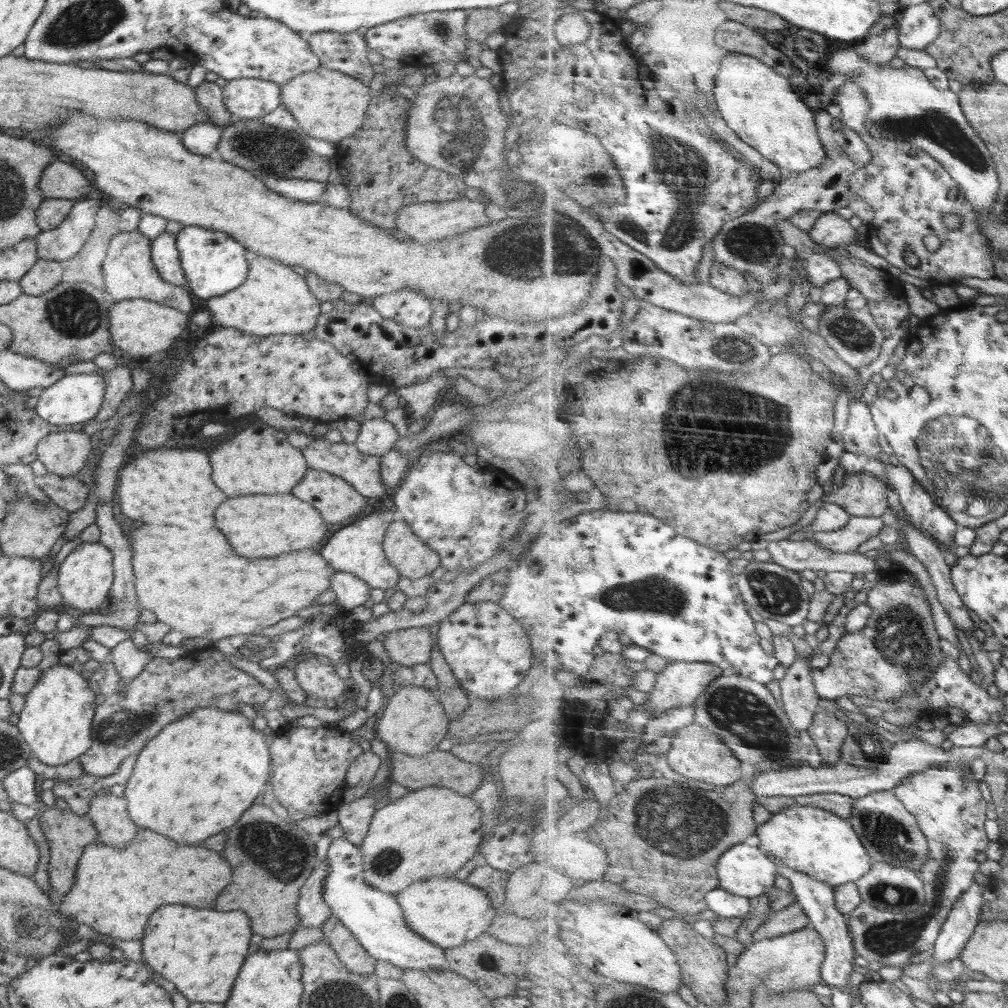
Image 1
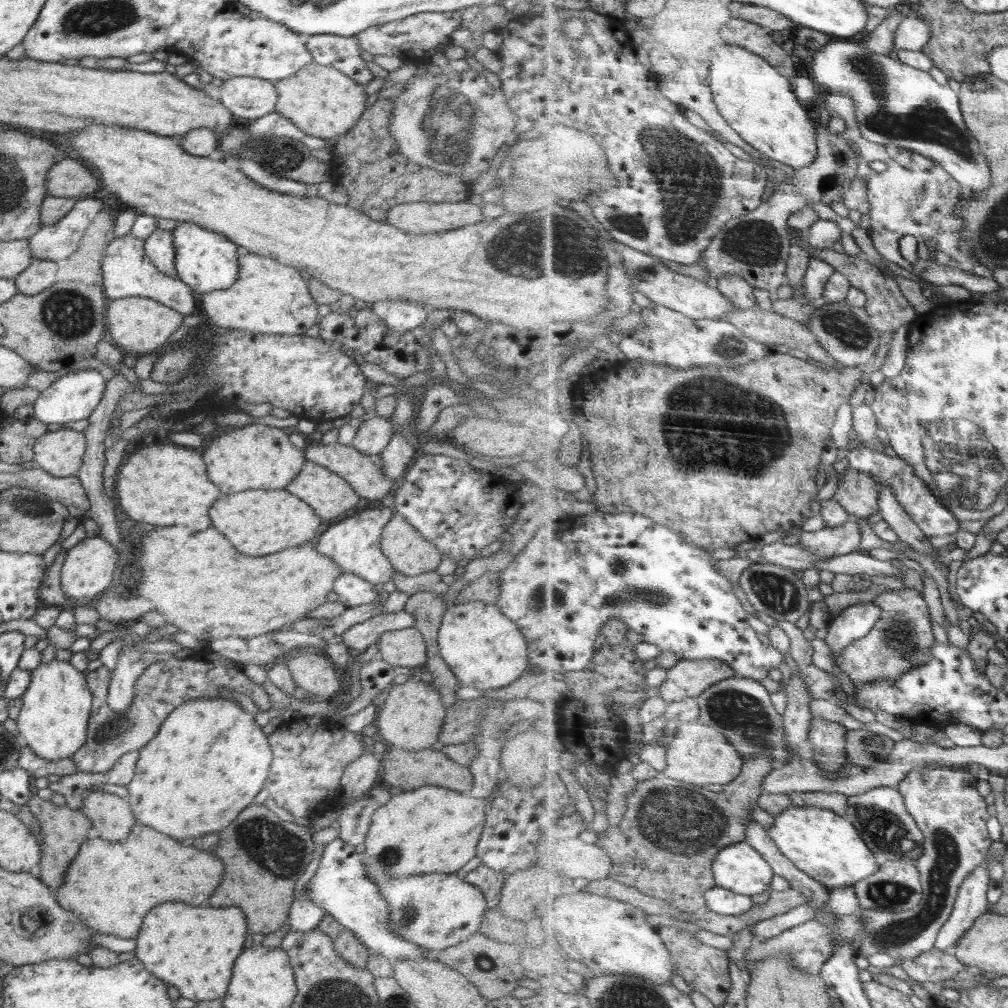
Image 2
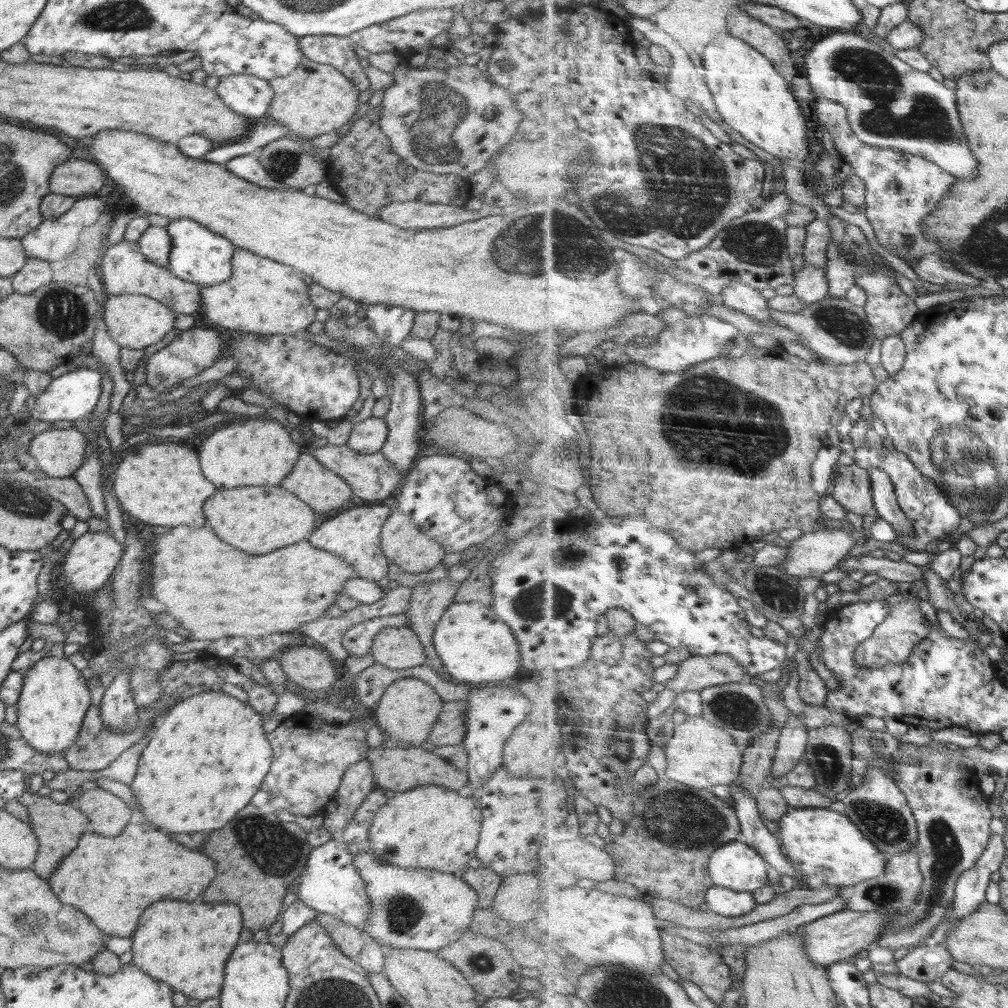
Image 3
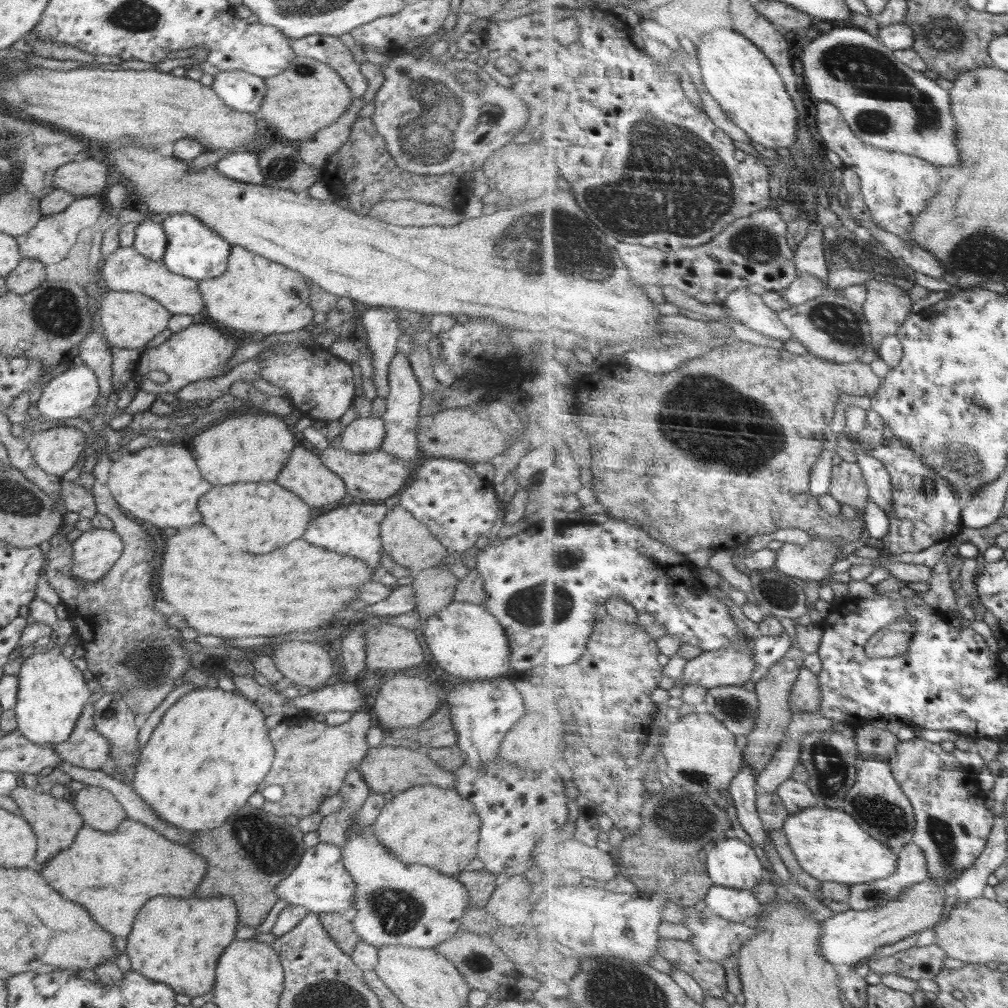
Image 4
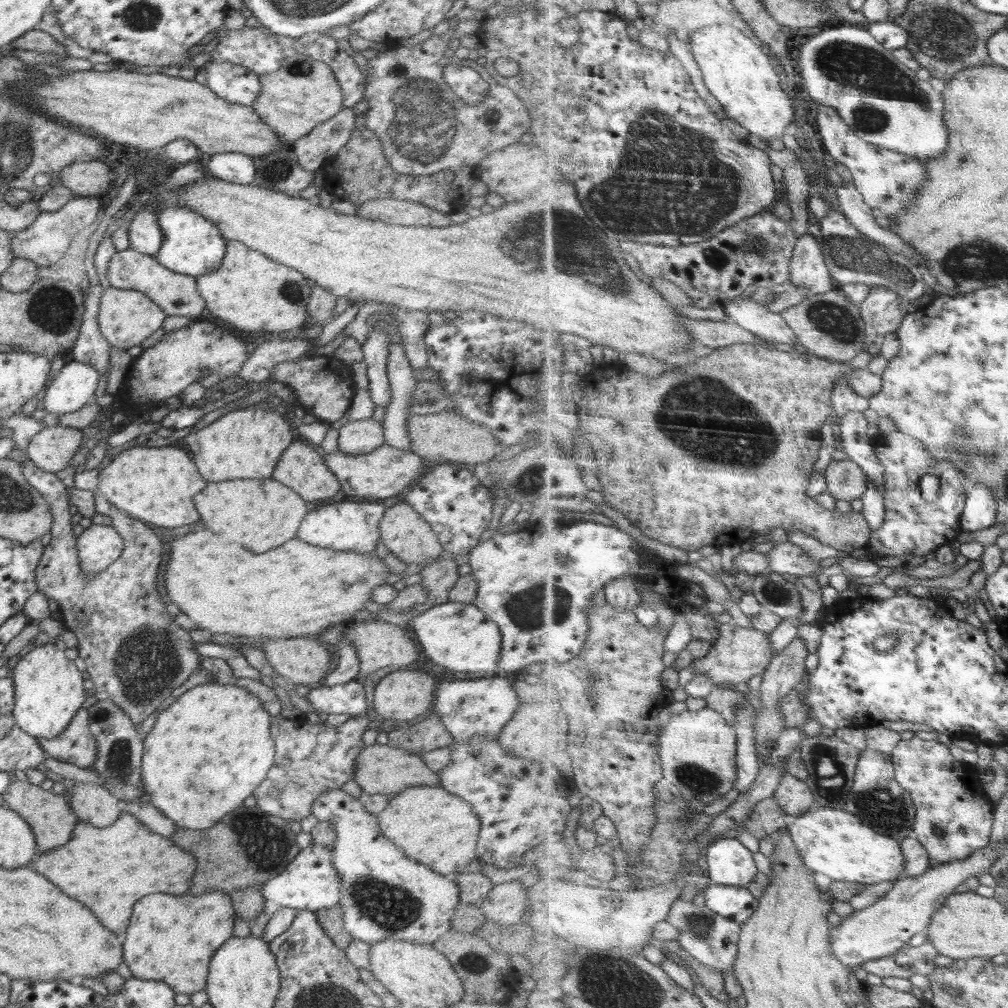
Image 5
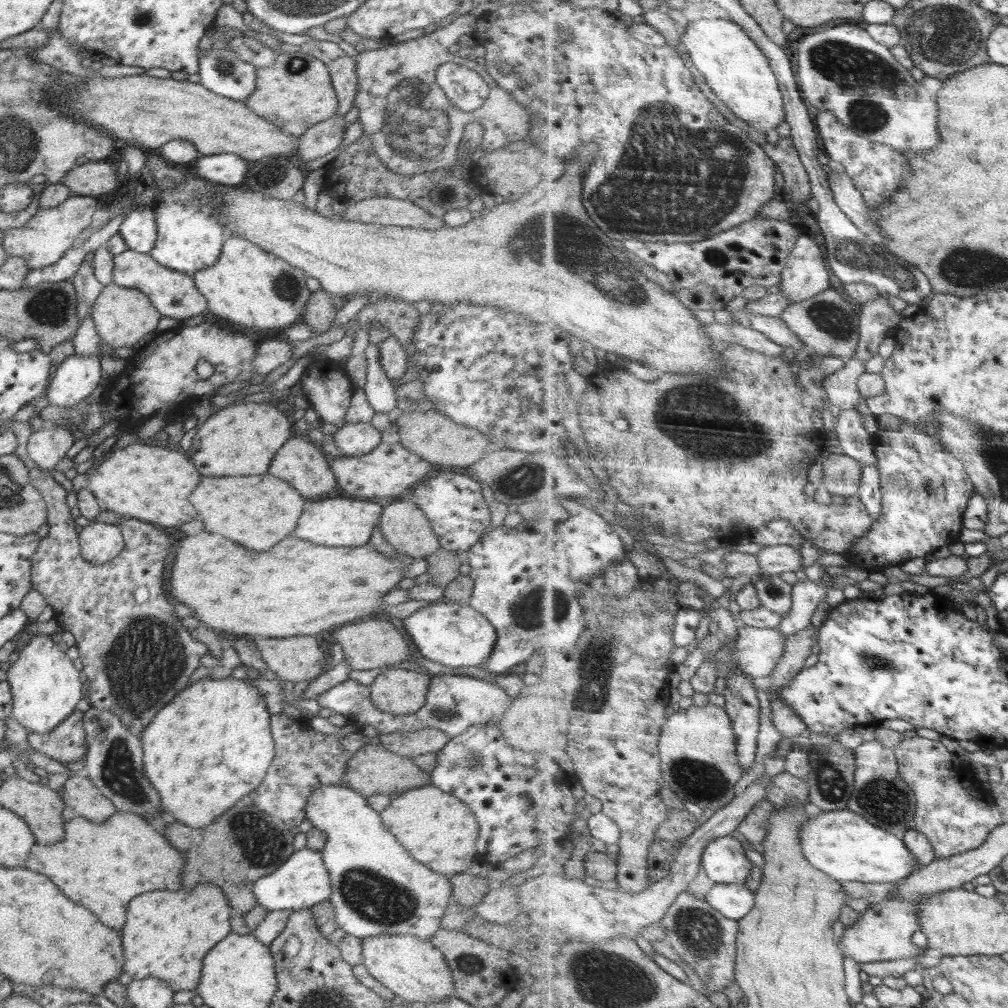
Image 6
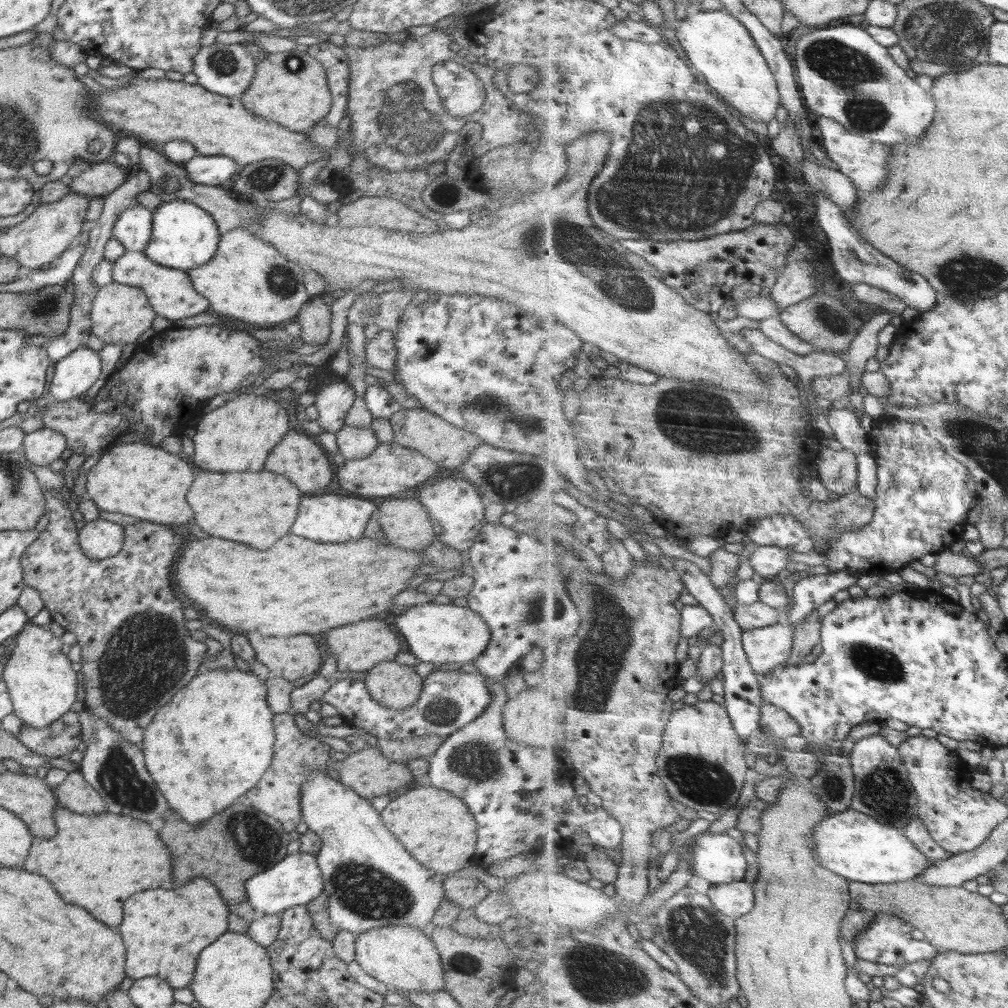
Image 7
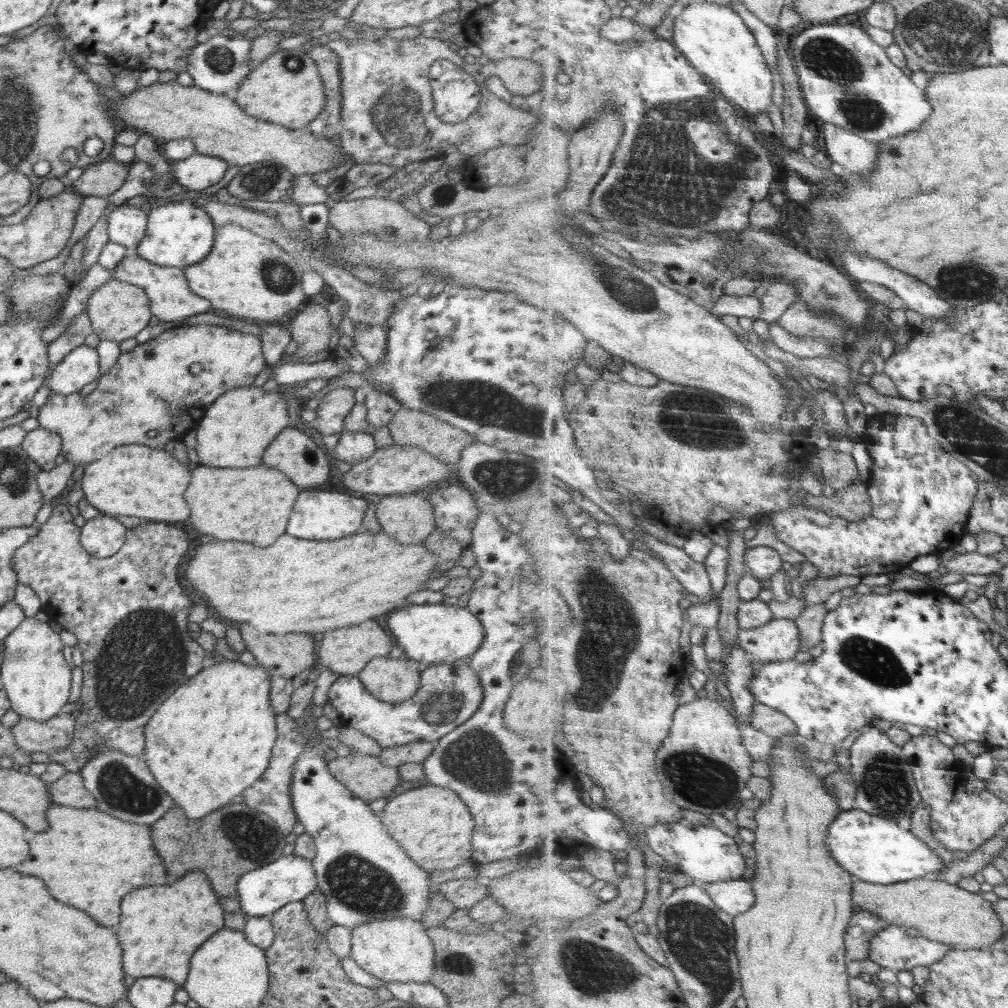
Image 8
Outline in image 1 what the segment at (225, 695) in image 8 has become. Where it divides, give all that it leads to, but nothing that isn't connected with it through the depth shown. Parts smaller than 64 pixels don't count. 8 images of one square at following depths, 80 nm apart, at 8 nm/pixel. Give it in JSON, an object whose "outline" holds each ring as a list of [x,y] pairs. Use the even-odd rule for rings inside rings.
{"outline":[[[198,707],[166,725],[137,754],[123,796],[127,802],[128,814],[140,828],[164,834],[182,845],[204,842],[224,828],[234,826],[242,812],[252,806],[254,798],[262,792],[268,780],[270,762],[264,734],[256,731],[252,720],[238,711]]]}

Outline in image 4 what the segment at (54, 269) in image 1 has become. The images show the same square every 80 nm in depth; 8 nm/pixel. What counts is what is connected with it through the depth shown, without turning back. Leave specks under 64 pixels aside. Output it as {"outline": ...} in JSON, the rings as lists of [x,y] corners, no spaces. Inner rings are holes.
{"outline":[[[23,258],[19,265],[4,277],[8,291],[23,295],[35,288],[47,279],[46,264],[39,260]]]}

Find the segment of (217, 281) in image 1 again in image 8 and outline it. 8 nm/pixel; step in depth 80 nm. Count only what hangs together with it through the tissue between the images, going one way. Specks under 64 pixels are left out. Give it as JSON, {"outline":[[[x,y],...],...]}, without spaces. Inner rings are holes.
{"outline":[[[191,201],[167,202],[166,205],[151,208],[147,213],[146,234],[131,253],[160,266],[179,269],[203,261],[214,244],[215,226],[210,215]]]}

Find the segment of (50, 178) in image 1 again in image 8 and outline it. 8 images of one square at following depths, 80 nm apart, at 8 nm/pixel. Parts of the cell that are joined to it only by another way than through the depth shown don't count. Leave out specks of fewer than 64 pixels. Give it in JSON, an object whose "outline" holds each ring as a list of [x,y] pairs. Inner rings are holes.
{"outline":[[[111,159],[90,165],[72,184],[75,192],[83,196],[108,197],[116,192],[126,180],[129,166]]]}

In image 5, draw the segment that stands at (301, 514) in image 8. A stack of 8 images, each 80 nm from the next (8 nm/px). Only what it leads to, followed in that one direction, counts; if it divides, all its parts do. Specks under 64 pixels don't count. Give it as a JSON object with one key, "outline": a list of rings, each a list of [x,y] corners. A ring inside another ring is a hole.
{"outline":[[[346,499],[328,504],[318,510],[308,511],[302,519],[296,536],[314,546],[376,556],[375,546],[377,540],[381,538],[379,524],[385,510],[382,503],[374,502],[374,500],[364,502],[364,500]]]}

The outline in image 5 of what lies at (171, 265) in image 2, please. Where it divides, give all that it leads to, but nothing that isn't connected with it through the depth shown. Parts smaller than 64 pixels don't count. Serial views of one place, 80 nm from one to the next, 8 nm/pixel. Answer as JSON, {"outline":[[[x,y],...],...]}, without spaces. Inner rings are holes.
{"outline":[[[145,209],[137,212],[135,218],[127,223],[129,248],[154,257],[161,249],[164,238],[157,221],[156,211]]]}

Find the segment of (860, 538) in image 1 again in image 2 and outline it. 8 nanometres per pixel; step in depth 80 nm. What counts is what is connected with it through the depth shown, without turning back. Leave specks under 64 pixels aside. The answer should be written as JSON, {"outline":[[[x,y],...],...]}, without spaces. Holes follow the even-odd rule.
{"outline":[[[851,516],[846,524],[803,532],[800,543],[819,558],[834,558],[858,551],[862,536],[858,519],[856,516]]]}

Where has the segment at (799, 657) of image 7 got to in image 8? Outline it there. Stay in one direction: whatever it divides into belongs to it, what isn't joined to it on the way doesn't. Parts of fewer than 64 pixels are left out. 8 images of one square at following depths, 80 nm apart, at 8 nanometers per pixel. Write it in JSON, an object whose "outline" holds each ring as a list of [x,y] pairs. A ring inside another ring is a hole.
{"outline":[[[822,603],[821,605],[806,607],[797,618],[796,621],[803,636],[802,652],[808,652],[810,648],[814,648],[814,646],[823,642],[823,628],[828,613],[826,604]]]}

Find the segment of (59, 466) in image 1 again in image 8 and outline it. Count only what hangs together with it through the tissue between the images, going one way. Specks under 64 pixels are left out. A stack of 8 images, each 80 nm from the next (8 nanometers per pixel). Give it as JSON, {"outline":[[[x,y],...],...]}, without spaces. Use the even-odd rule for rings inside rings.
{"outline":[[[38,428],[28,432],[21,448],[40,466],[58,458],[62,450],[62,439],[58,434],[47,429]]]}

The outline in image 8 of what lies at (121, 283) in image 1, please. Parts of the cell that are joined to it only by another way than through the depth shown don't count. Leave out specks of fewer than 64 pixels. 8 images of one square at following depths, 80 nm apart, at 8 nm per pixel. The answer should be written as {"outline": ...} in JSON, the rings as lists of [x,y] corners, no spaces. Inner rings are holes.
{"outline":[[[131,252],[115,266],[112,278],[142,288],[150,302],[151,313],[163,322],[182,321],[190,316],[213,311],[210,301],[189,289],[183,269],[160,266]]]}

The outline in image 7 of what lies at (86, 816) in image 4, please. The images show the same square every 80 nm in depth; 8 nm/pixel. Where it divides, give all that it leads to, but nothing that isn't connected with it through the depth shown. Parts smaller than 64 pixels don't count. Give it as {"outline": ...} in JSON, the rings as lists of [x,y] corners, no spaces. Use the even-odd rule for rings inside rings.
{"outline":[[[77,770],[69,772],[64,781],[52,787],[58,806],[78,814],[106,813],[106,803]]]}

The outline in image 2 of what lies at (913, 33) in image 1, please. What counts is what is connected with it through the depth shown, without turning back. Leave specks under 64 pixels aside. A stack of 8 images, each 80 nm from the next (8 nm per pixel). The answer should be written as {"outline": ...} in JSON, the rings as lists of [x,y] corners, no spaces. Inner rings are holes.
{"outline":[[[907,10],[906,20],[896,34],[895,48],[900,50],[922,51],[934,36],[934,29],[927,20],[919,16],[919,12]]]}

